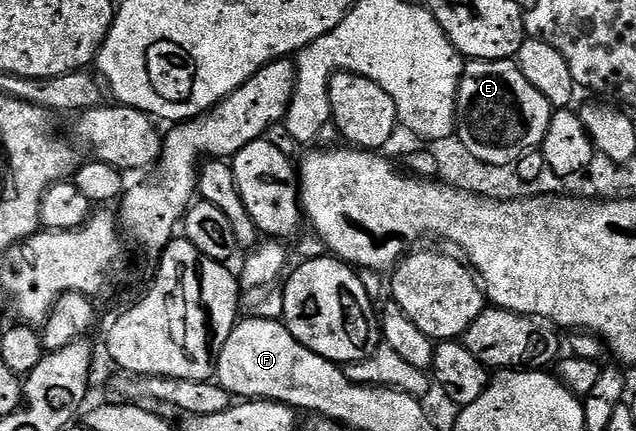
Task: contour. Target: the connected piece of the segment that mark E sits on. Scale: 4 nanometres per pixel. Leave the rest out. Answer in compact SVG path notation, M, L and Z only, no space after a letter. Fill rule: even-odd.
M471 59L464 64L455 100L455 133L474 158L494 166L514 166L525 151L542 146L552 112L549 99L521 75L514 60Z

